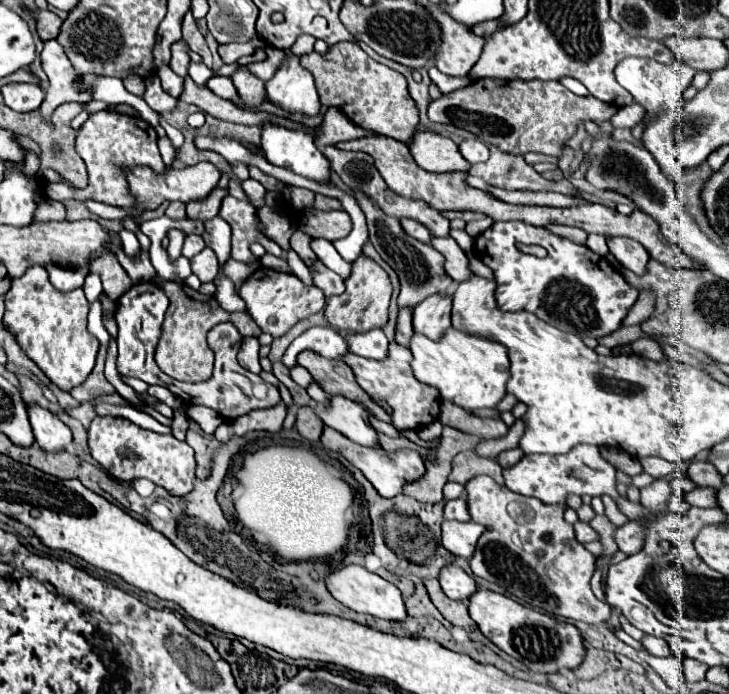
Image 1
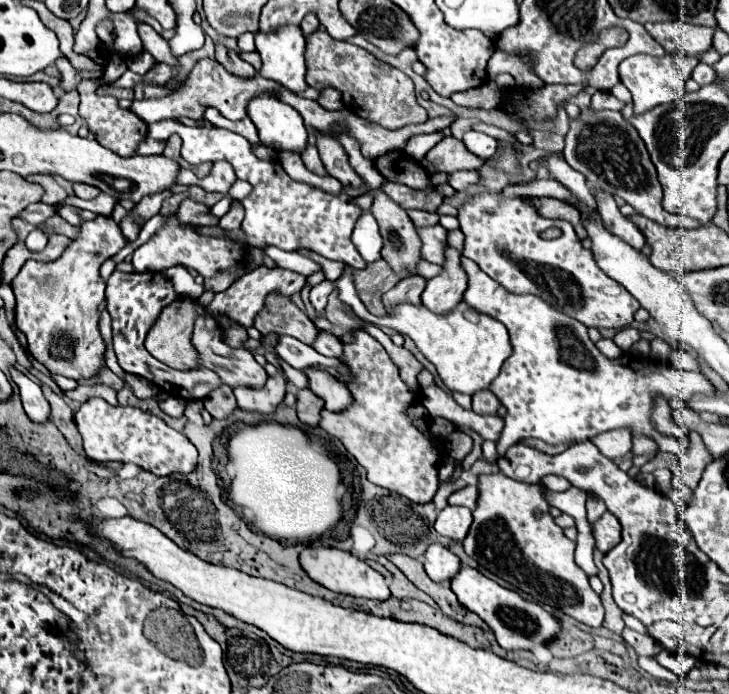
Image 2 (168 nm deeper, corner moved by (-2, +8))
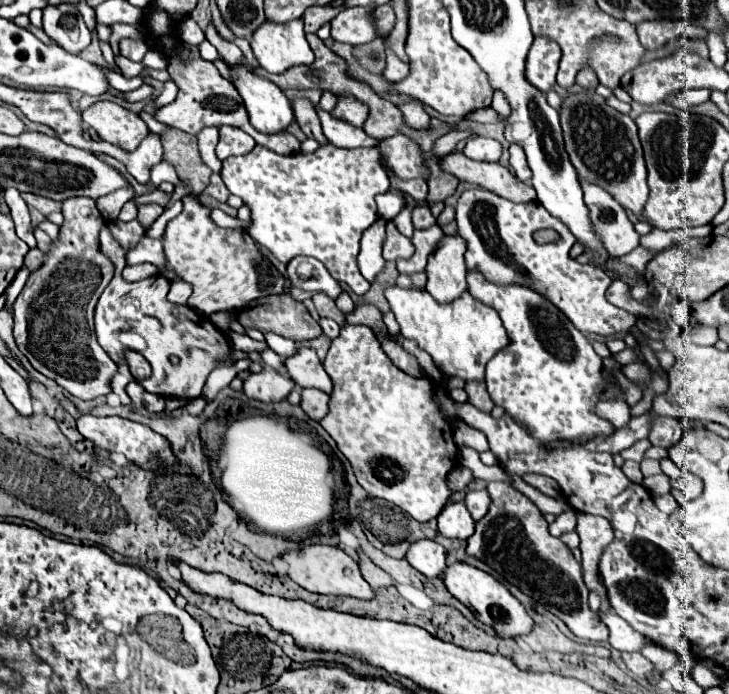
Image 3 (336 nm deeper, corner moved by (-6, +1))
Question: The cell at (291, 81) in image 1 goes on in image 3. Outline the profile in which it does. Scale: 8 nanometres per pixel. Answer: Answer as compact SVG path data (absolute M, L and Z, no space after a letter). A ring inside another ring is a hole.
M264 22L252 36L250 46L258 64L270 74L284 74L292 66L312 64L314 52L304 34L304 22Z

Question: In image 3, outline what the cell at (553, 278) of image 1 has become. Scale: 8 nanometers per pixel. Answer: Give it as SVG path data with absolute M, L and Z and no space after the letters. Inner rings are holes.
M474 188L462 192L462 196L458 198L456 222L458 234L468 244L468 270L478 270L496 284L518 284L536 290L556 308L560 308L582 334L628 334L628 330L636 324L634 314L628 314L626 310L620 310L618 306L612 306L608 302L606 292L612 284L612 278L592 264L578 264L574 258L570 258L570 248L576 238L538 202L514 204L488 190ZM546 228L556 230L560 234L560 240L538 244L534 240L534 232Z

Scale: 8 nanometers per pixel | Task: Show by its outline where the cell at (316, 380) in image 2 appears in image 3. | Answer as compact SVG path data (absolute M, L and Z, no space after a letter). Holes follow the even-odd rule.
M300 346L298 354L284 360L290 378L302 388L318 388L326 394L332 394L332 380L322 368L316 352L312 348Z

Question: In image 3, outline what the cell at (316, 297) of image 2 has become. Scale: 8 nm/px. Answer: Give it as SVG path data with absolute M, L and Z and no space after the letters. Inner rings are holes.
M320 318L318 324L320 324L322 332L324 332L328 338L336 338L338 332L340 332L340 326L338 326L334 320L330 320L330 318Z

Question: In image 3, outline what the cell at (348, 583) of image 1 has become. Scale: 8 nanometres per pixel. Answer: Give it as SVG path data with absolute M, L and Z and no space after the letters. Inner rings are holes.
M316 544L304 546L302 550L290 550L282 556L288 562L288 576L302 588L316 594L332 594L332 596L352 596L360 600L372 600L374 588L362 578L356 560L352 560L346 552L336 546Z

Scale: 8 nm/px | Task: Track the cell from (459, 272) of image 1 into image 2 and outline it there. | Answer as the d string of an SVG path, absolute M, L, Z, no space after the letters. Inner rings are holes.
M432 225L432 227L420 227L416 229L420 241L422 241L422 249L420 249L420 257L428 263L444 263L444 247L446 247L446 229L442 225Z

